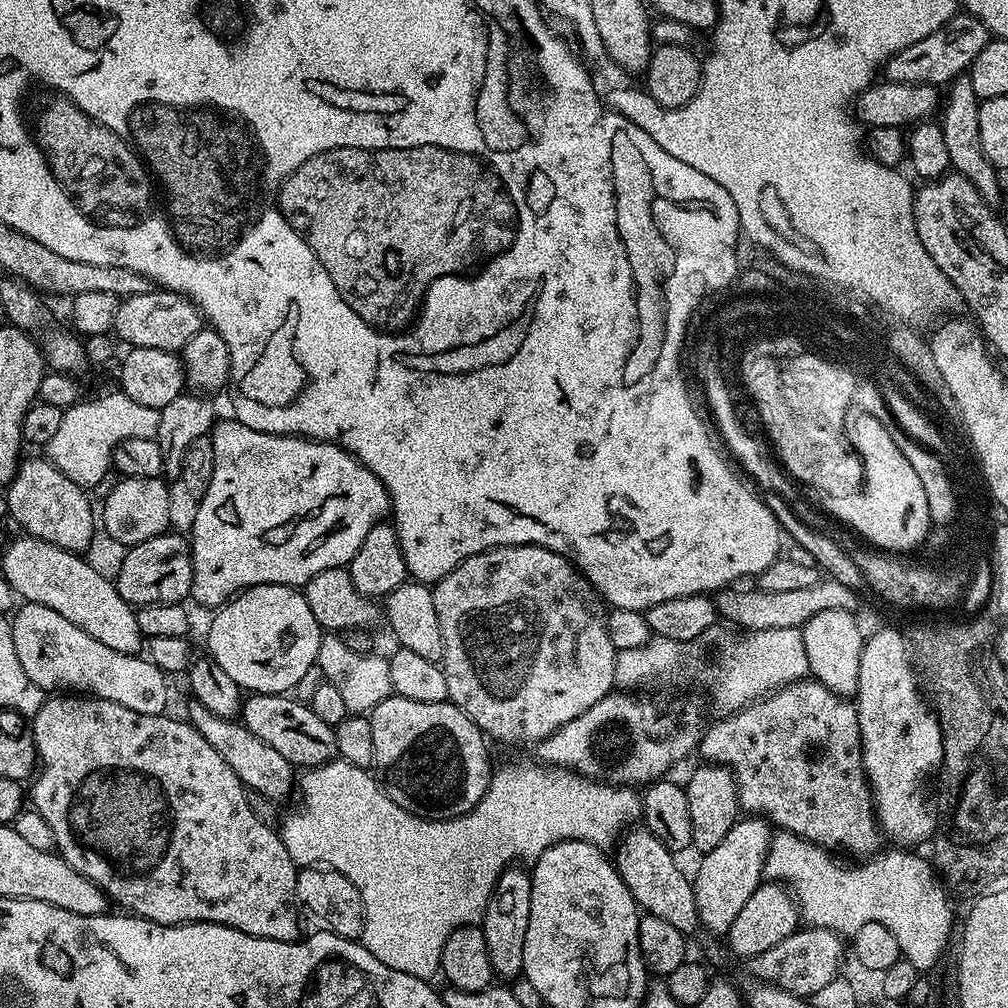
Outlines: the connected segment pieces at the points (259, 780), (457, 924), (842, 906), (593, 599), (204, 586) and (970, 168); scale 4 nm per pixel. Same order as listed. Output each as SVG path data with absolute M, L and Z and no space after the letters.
M195 702L189 705L186 713L188 723L198 730L198 734L202 734L202 738L206 738L206 742L210 742L210 746L214 746L214 750L218 750L218 754L222 754L226 766L230 766L230 770L238 774L249 792L262 794L273 802L281 802L280 800L286 799L291 792L293 795L297 769L290 762L286 762L286 758L282 758L282 754L278 754L274 746L262 742L262 738L257 738L255 734L250 734L248 727L239 719L227 720Z
M333 758L325 764L320 764L317 768L307 769L299 777L298 796L300 792L300 805L285 818L284 825L282 825L282 820L278 831L290 858L297 866L323 866L338 871L358 888L358 894L361 895L362 906L364 907L364 928L361 930L359 939L362 941L364 948L370 950L370 954L374 954L374 958L378 958L378 962L390 966L390 970L402 970L402 974L410 974L419 980L431 981L433 979L432 975L437 975L440 972L442 946L446 946L446 938L450 938L450 934L454 934L454 930L458 930L462 926L479 925L481 923L487 900L505 868L515 865L517 862L524 862L520 860L535 861L536 857L541 856L547 848L563 840L585 840L595 844L601 850L607 849L607 844L613 843L612 845L615 845L621 839L625 829L635 825L641 819L642 796L635 787L601 784L588 779L586 776L579 776L578 773L571 772L568 768L554 768L539 762L531 763L512 764L509 768L497 767L493 771L492 781L482 798L482 802L478 802L478 806L474 806L474 810L470 810L453 820L427 820L402 810L384 791L378 783L377 777L375 775L373 775L374 777L371 776L373 773L369 769L359 768L345 760Z
M780 830L771 838L768 856L764 859L764 875L769 881L783 882L790 886L799 919L809 928L825 928L837 932L841 938L850 938L861 926L866 926L866 922L878 922L883 919L889 926L904 924L903 939L916 940L915 963L932 968L939 962L940 955L948 944L948 935L952 932L952 908L948 905L949 893L929 861L927 864L922 857L915 856L912 853L915 851L912 850L892 851L896 852L884 850L871 862L856 862L853 863L856 864L853 868L847 868L846 865L839 864L835 860L837 857L829 849L819 848L818 845L803 840L801 836L795 836L793 832Z
M511 544L505 548L491 548L466 557L457 568L450 570L450 574L436 581L432 588L432 597L434 598L434 614L438 614L438 626L442 630L442 646L444 647L442 667L446 678L448 700L457 708L462 709L480 727L485 737L493 741L494 739L501 740L504 744L535 746L552 732L566 726L566 722L586 714L586 710L590 710L594 702L598 702L603 696L613 691L616 684L618 650L614 642L610 642L605 605L596 595L595 588L579 572L576 565L564 556L559 556L558 553L546 550L537 544Z
M229 418L217 419L211 430L212 445L214 446L214 474L210 478L210 486L206 494L199 497L196 508L196 517L192 520L192 532L190 531L190 543L192 546L192 590L191 599L205 604L211 610L219 609L228 603L233 596L245 588L253 588L256 584L287 584L289 586L303 586L307 584L314 574L318 574L327 568L342 568L347 566L358 554L358 546L362 546L362 538L370 534L370 530L381 519L380 516L389 511L390 501L388 491L382 486L382 482L346 448L341 448L335 442L326 440L310 440L303 436L279 436L278 434L266 434L258 430L250 430L242 421Z
M967 74L958 77L952 81L946 88L946 99L942 104L942 115L939 117L938 123L942 134L946 138L946 150L950 154L950 162L952 163L951 171L957 172L962 178L966 178L976 190L980 192L980 197L993 206L999 205L1000 200L1000 176L1001 173L986 158L986 154L982 154L982 142L978 138L978 110L980 109L980 101L974 94L974 86L970 83Z

